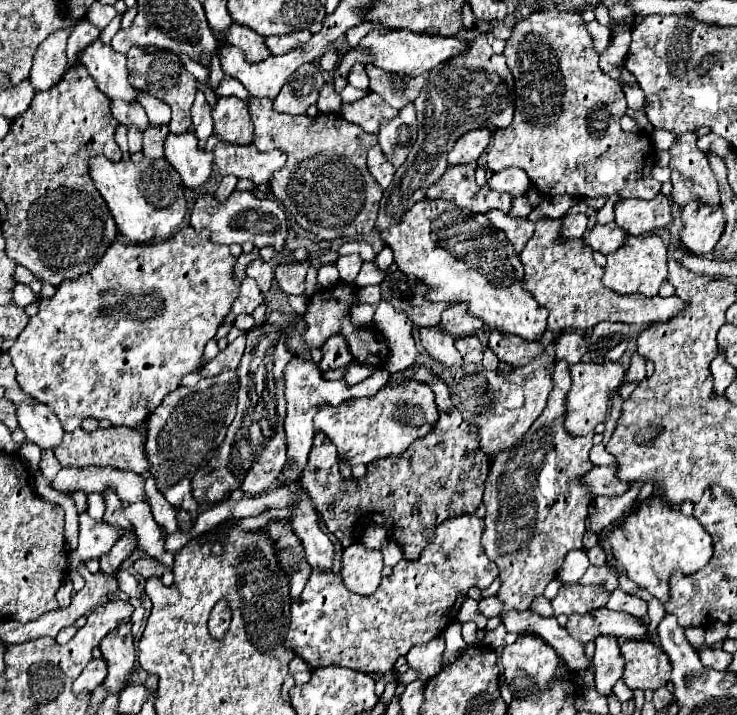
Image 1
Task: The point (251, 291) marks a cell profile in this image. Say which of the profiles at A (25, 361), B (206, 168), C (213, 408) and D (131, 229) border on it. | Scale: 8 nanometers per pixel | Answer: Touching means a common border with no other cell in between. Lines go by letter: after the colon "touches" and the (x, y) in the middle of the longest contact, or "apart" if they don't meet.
A: touches (235, 296)
B: apart
C: apart
D: apart

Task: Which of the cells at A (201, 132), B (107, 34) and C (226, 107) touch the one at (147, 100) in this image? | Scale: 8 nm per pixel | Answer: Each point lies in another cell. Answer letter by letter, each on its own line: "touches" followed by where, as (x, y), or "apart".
A: apart
B: apart
C: apart

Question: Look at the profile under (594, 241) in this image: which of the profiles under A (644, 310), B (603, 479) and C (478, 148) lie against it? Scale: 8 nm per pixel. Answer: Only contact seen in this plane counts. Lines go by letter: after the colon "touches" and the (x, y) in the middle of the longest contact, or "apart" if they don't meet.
A: touches (587, 244)
B: apart
C: apart

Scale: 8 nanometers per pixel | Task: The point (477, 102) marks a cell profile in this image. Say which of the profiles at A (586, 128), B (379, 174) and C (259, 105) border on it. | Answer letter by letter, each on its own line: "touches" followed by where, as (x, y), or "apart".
A: touches (514, 91)
B: touches (391, 179)
C: touches (377, 209)

